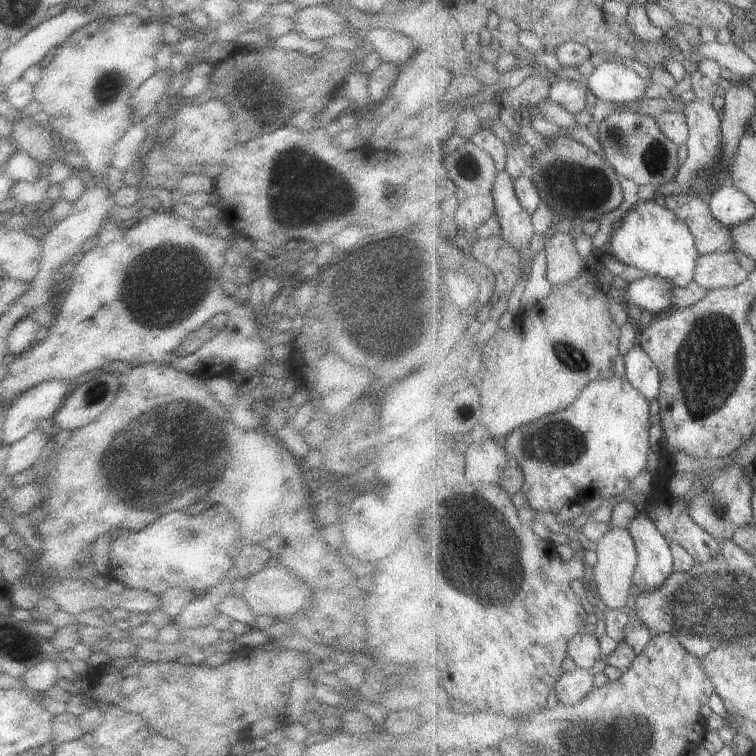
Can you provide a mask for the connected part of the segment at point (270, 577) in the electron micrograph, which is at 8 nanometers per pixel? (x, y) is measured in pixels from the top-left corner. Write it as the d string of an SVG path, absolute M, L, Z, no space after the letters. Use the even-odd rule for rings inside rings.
M281 564L265 566L257 574L252 574L251 578L246 578L241 598L245 601L253 616L271 614L275 618L283 618L283 616L291 616L297 610L307 610L311 606L311 598L309 598L307 586L303 582L299 582Z

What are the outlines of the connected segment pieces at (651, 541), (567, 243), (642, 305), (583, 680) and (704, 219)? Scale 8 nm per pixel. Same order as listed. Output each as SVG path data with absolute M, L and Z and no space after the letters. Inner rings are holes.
M644 511L640 512L627 528L636 542L638 552L638 565L634 574L634 584L643 591L652 591L659 588L674 574L674 553L670 547L670 541L658 529L655 521Z
M570 231L552 234L545 250L548 256L547 278L555 286L573 280L586 269L586 259L577 250L576 238Z
M644 274L643 278L630 283L626 292L629 310L638 318L656 316L673 308L671 288L675 285L658 275L651 278L651 275Z
M577 666L572 671L567 671L555 683L553 693L559 702L566 705L575 705L582 702L596 687L593 684L593 673L590 669Z
M681 193L668 196L665 203L671 212L690 225L700 255L734 250L731 229L713 216L707 197Z

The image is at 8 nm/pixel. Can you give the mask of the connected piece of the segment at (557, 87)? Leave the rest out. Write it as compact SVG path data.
M561 78L550 88L548 99L569 112L577 114L587 106L589 90L586 78L579 81Z

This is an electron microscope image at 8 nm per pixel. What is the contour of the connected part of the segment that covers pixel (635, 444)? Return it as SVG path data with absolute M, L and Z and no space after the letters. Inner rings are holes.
M613 377L589 384L583 396L579 396L579 400L571 404L571 408L535 420L529 426L517 428L502 443L508 455L515 457L525 473L522 492L528 499L527 505L535 511L557 514L565 504L583 505L591 498L607 499L625 493L635 478L648 467L652 421L647 397L626 377Z

